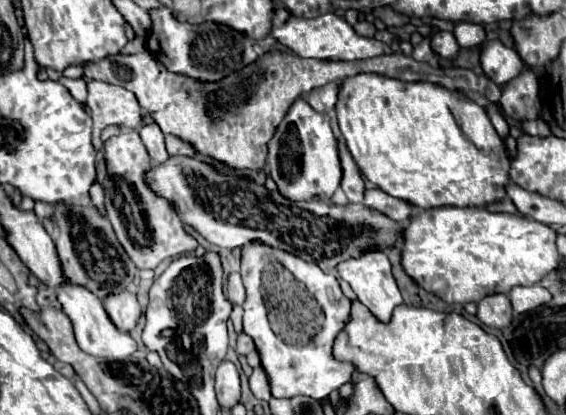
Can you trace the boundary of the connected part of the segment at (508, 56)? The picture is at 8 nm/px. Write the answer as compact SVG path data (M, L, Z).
M488 41L482 49L480 55L480 65L482 71L486 73L488 79L492 79L496 85L504 85L510 79L514 79L516 75L520 75L520 71L524 69L524 63L520 59L520 55L514 49L504 47L500 41Z

